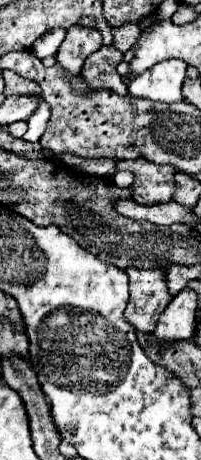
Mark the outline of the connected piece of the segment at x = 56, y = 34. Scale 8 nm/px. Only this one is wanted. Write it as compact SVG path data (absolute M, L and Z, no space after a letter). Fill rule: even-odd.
M54 30L54 32L48 32L46 36L42 36L36 44L34 44L34 48L32 48L32 52L40 58L40 60L44 60L44 58L48 58L48 56L54 56L56 52L58 52L58 48L60 48L60 44L64 42L64 36L66 36L66 30Z

